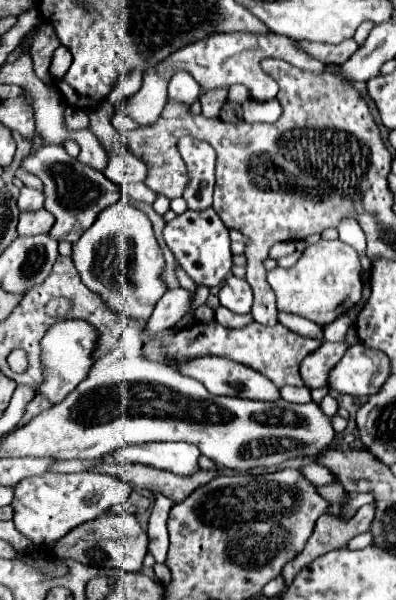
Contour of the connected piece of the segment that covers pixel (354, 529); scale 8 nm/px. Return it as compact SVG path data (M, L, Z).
M374 504L370 506L362 506L354 518L340 522L334 516L322 514L314 526L314 532L310 536L310 540L306 542L304 550L284 566L282 576L286 580L286 584L290 584L296 576L298 570L302 570L302 566L310 564L314 558L336 550L336 548L344 548L354 536L368 532L370 530L370 522L374 520Z

